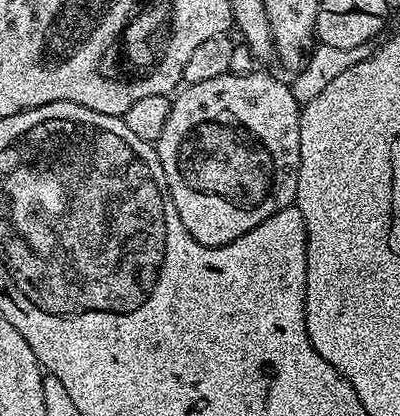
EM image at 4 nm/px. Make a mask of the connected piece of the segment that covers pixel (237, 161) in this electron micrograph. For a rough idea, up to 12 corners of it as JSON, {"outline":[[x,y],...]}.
{"outline":[[287,81],[185,85],[155,143],[203,246],[296,200]]}

